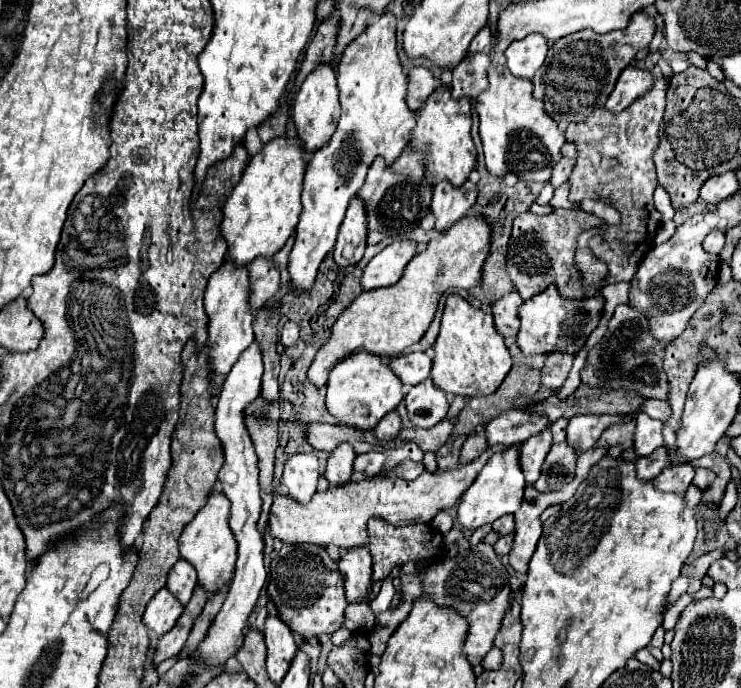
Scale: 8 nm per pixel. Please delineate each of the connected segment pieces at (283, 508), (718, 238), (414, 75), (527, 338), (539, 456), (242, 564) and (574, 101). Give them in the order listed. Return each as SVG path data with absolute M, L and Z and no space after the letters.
M486 449L478 461L468 465L456 465L448 471L428 473L424 471L418 479L406 481L400 477L376 477L376 479L360 479L350 481L348 485L332 487L326 493L316 493L308 505L300 505L288 497L274 495L274 503L270 509L270 533L284 543L312 543L320 547L336 545L340 549L366 547L370 543L368 535L368 519L378 517L390 525L410 525L432 521L436 513L446 511L456 505L462 493L474 483L476 475L482 471L486 461L500 449Z
M712 231L712 233L708 233L706 239L704 239L704 243L702 243L702 247L704 247L704 251L718 255L720 249L724 247L724 233L722 233L722 231Z
M414 67L408 73L408 105L412 111L418 111L428 95L436 89L436 79L430 69Z
M550 285L544 293L520 305L518 309L520 329L516 333L516 345L526 357L540 355L540 353L552 353L552 351L578 353L588 339L588 331L592 333L598 327L602 309L604 309L604 299L600 295L590 297L590 299L580 299L580 301L564 301L558 295L558 289Z
M544 429L538 435L532 435L530 439L526 439L520 445L522 469L524 469L528 485L536 483L536 479L540 477L540 467L542 467L544 457L546 457L550 447L552 447L552 433L550 433L550 429Z
M254 339L254 343L240 355L240 359L230 369L230 373L220 389L220 395L218 395L220 401L216 405L216 435L220 437L220 441L224 445L224 455L226 455L226 463L218 473L218 481L222 483L224 495L232 503L230 529L238 541L238 561L236 561L236 575L230 583L226 601L224 601L220 613L214 617L212 627L208 629L206 637L200 641L198 649L194 651L194 659L200 659L200 665L204 665L208 669L224 665L228 657L238 653L238 649L242 647L242 641L244 641L248 617L256 605L260 589L266 583L266 569L262 563L264 541L256 529L256 521L260 517L260 507L262 507L260 487L258 487L258 457L256 457L250 433L246 429L246 417L244 417L246 407L260 393L262 373L264 373L262 345Z
M638 11L632 15L626 29L610 31L604 35L594 33L592 29L584 29L554 41L548 49L544 65L532 79L534 99L544 101L544 111L560 125L584 121L606 103L618 81L618 75L624 67L630 65L640 49L646 49L650 45L654 31L654 17Z

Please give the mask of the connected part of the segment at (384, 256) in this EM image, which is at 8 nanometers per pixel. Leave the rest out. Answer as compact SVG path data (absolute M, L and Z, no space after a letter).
M394 241L382 249L364 269L360 285L364 291L396 285L404 273L408 261L416 255L414 241Z

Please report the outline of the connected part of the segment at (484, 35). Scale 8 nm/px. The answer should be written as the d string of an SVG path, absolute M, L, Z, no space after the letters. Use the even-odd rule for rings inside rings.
M486 25L486 27L480 29L480 31L476 33L476 37L472 39L468 53L474 53L474 51L488 51L488 49L490 49L490 39L492 39L492 33L490 33L490 27Z

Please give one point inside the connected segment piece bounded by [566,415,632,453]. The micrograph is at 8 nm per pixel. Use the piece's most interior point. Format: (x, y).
(583, 432)

